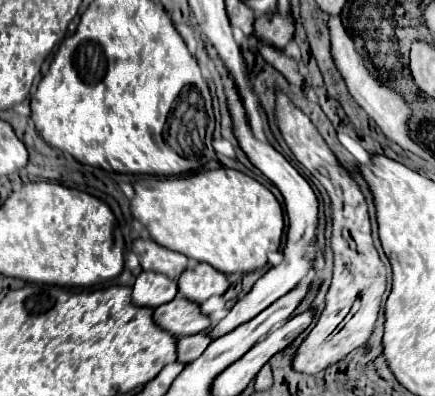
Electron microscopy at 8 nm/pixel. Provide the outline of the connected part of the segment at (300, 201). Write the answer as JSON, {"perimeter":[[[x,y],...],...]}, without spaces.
{"perimeter":[[[225,74],[225,94],[227,94],[227,102],[229,102],[229,110],[231,110],[231,118],[233,118],[233,126],[235,126],[235,136],[239,140],[241,150],[249,156],[249,160],[279,188],[279,192],[285,198],[285,212],[289,218],[289,228],[287,228],[287,242],[283,248],[283,262],[275,268],[271,268],[265,276],[261,276],[257,280],[257,284],[253,286],[253,290],[237,300],[237,304],[229,310],[229,314],[217,324],[213,326],[211,332],[215,332],[215,338],[223,336],[225,332],[237,328],[239,324],[251,320],[257,312],[265,310],[269,304],[273,304],[275,300],[279,300],[281,296],[285,296],[287,292],[291,292],[295,286],[299,286],[305,278],[309,278],[313,266],[315,266],[315,258],[317,258],[317,248],[315,248],[315,230],[317,230],[317,196],[311,190],[311,186],[307,184],[307,180],[269,144],[269,142],[261,142],[253,136],[253,130],[249,126],[249,116],[247,110],[243,106],[243,102],[239,100],[239,94],[235,92],[235,86],[231,84],[231,78]]]}

